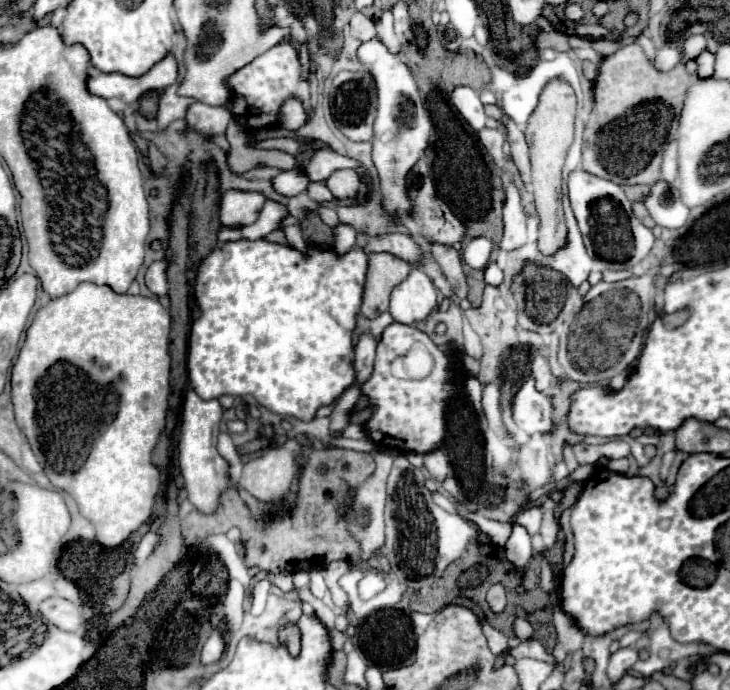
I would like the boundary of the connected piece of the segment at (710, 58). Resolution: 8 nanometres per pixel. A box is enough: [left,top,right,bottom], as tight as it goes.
[696,52,714,76]

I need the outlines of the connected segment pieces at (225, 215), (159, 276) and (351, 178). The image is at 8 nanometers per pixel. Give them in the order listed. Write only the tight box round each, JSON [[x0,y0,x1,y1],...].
[[220,190,266,228],[146,260,168,296],[326,168,360,200]]

